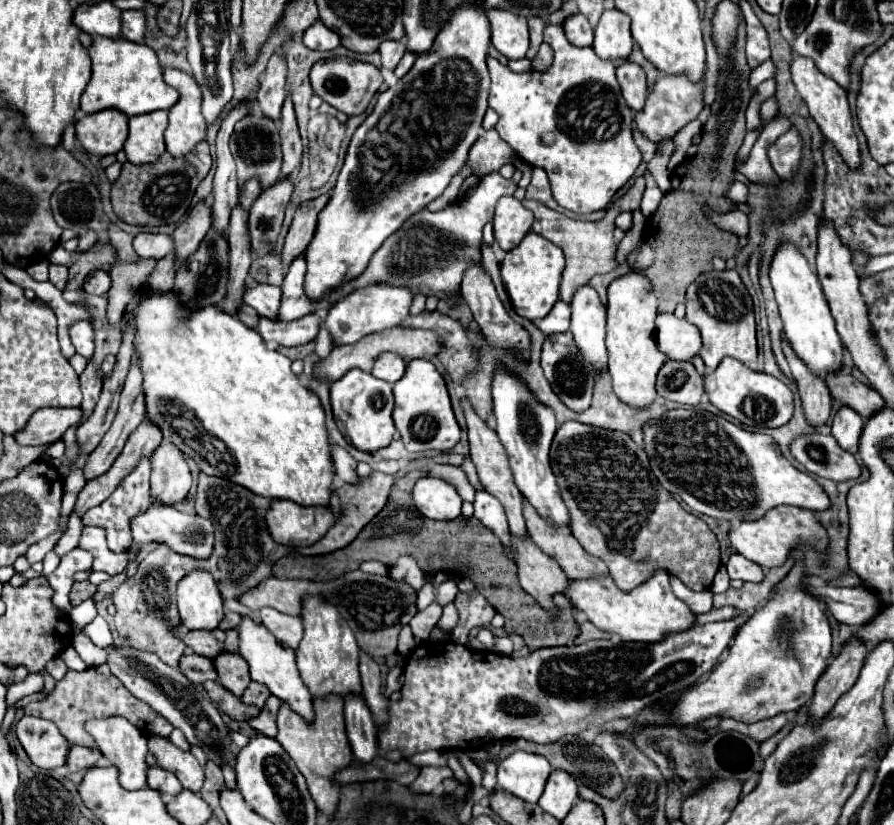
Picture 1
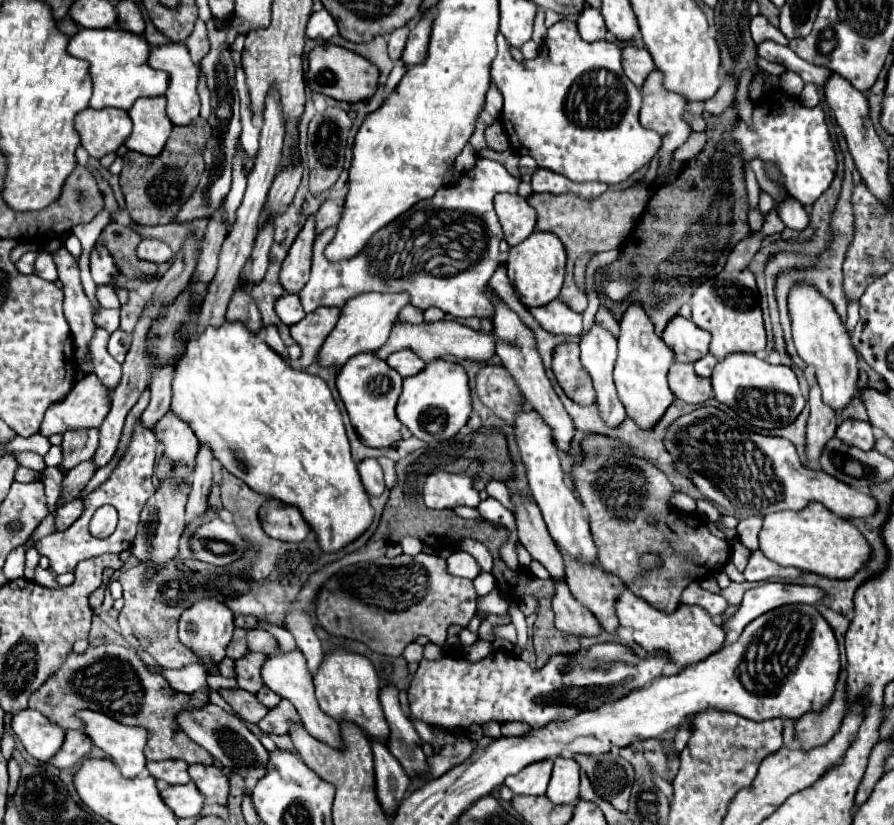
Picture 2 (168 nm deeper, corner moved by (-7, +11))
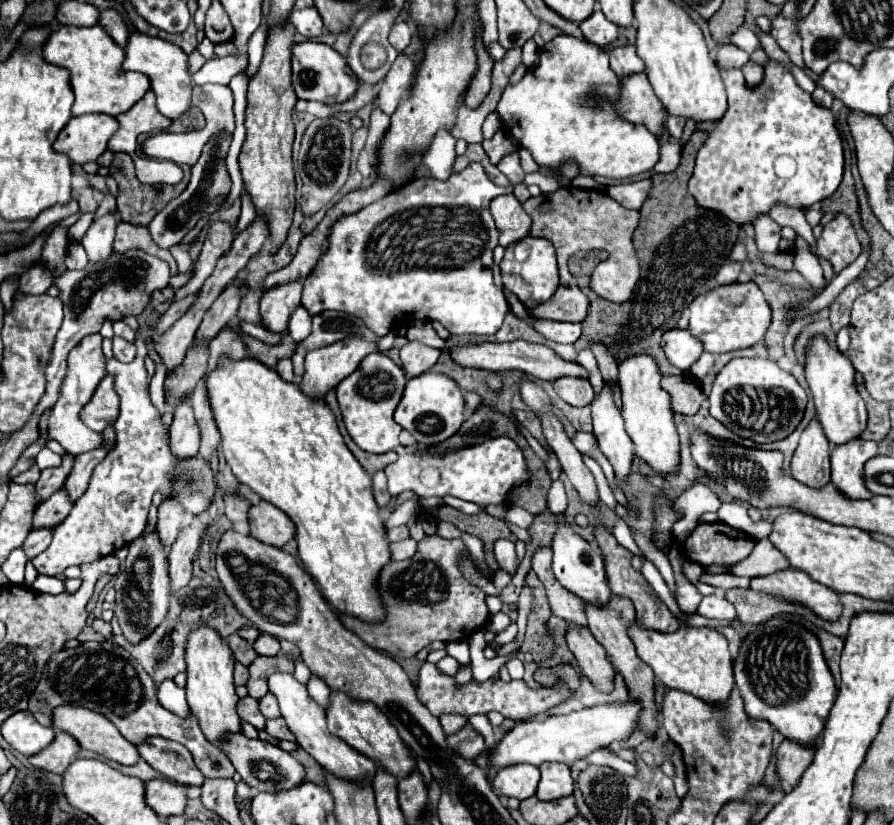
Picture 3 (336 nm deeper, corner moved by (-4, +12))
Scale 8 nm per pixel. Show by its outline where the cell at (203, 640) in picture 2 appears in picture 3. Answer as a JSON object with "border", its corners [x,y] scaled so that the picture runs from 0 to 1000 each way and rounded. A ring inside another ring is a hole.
{"border":[[[219,755],[213,760],[210,777],[208,777],[208,813],[210,813],[210,828],[208,828],[208,845],[210,855],[217,862],[217,867],[224,872],[224,881],[235,901],[242,903],[244,893],[253,886],[268,886],[268,869],[264,864],[266,842],[262,838],[260,813],[262,813],[262,794],[251,779],[246,767],[237,762],[235,758]]]}

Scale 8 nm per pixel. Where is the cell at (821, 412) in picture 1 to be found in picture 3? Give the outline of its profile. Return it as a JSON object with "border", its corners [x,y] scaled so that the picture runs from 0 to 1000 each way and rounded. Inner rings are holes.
{"border":[[[913,505],[897,522],[884,571],[888,581],[904,590],[919,590],[928,583],[928,535]]]}

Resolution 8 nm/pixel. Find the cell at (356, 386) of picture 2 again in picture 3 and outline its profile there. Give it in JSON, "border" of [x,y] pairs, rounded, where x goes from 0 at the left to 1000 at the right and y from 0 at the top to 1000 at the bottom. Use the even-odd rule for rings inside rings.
{"border":[[[414,428],[391,457],[380,462],[380,467],[376,469],[376,481],[383,496],[387,520],[403,544],[412,549],[432,549],[447,539],[445,525],[450,522],[450,518],[441,510],[438,501],[450,481],[452,467],[452,450],[427,428]]]}

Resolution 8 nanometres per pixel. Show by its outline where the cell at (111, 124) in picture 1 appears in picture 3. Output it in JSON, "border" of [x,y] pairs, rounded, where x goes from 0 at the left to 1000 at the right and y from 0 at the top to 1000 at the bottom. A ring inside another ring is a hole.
{"border":[[[89,139],[81,142],[67,159],[60,181],[72,183],[81,198],[94,200],[107,195],[119,181],[123,166],[132,159],[132,144],[125,139]]]}

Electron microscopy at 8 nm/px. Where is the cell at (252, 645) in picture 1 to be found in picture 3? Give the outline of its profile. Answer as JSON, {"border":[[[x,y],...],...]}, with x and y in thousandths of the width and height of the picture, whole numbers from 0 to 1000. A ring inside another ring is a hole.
{"border":[[[306,816],[300,823],[300,835],[302,835],[302,840],[309,842],[315,869],[320,872],[320,879],[324,881],[324,886],[331,891],[331,901],[338,908],[342,908],[365,935],[369,935],[383,944],[394,944],[394,947],[418,942],[421,925],[367,886],[365,864],[360,857],[356,857],[356,852],[351,847],[347,847],[340,828],[331,825],[329,818],[324,818],[324,816]]]}

